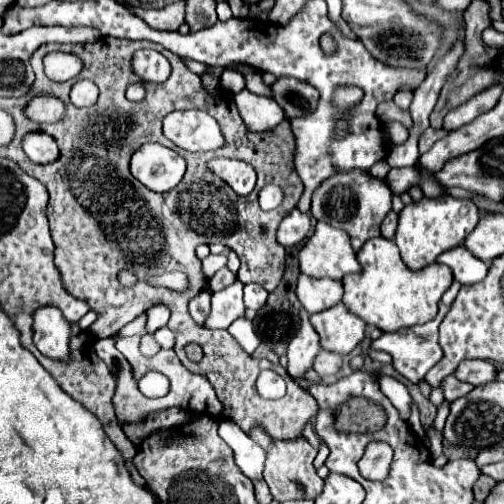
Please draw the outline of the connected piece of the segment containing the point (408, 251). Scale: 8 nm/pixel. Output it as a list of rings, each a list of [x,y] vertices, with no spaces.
[[[423,196],[419,202],[411,202],[399,212],[395,244],[401,250],[403,262],[411,270],[421,270],[433,264],[441,252],[463,244],[467,234],[473,232],[473,228],[477,226],[479,218],[481,218],[479,210],[471,200],[453,196],[437,196],[437,198]]]

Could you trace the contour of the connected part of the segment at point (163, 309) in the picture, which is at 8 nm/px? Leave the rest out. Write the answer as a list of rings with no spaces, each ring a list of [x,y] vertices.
[[[153,306],[147,310],[149,320],[147,320],[147,332],[155,332],[161,326],[167,326],[171,318],[171,308],[169,306]]]

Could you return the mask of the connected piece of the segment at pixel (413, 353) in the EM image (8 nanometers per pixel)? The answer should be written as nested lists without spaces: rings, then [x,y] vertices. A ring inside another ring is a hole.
[[[453,282],[453,284],[449,286],[449,290],[443,294],[443,298],[441,298],[441,302],[439,302],[439,312],[437,312],[437,316],[435,316],[431,322],[427,322],[427,324],[423,324],[423,326],[401,328],[401,330],[397,330],[397,332],[383,332],[377,340],[371,342],[371,348],[373,348],[373,350],[389,352],[389,354],[395,358],[395,368],[397,368],[407,380],[411,380],[411,382],[415,382],[415,384],[421,382],[421,380],[425,378],[425,374],[427,374],[427,372],[439,362],[439,358],[443,356],[443,352],[441,352],[441,348],[439,348],[439,344],[437,344],[437,336],[439,336],[437,330],[439,330],[439,324],[441,324],[441,320],[445,318],[445,314],[447,314],[447,310],[449,310],[453,298],[457,296],[459,288],[461,288],[459,282]]]

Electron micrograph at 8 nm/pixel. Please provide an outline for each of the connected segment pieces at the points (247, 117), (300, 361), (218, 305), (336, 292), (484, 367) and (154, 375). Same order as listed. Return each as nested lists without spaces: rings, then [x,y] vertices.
[[[241,90],[239,94],[235,94],[235,104],[239,108],[243,122],[253,132],[271,130],[285,118],[283,110],[277,106],[275,100],[267,96],[257,96],[249,90]]]
[[[303,310],[303,314],[299,314],[299,330],[295,330],[295,336],[287,346],[287,372],[291,376],[303,376],[303,372],[313,366],[313,358],[319,350],[319,336],[309,324],[309,314]]]
[[[237,280],[229,288],[221,292],[213,292],[211,296],[211,312],[205,320],[205,328],[227,328],[233,320],[241,318],[245,312],[243,304],[243,284]]]
[[[301,274],[297,280],[297,298],[309,314],[339,304],[341,296],[343,296],[343,284],[337,280],[329,280],[329,278],[315,280],[305,274]]]
[[[467,360],[457,366],[453,376],[473,386],[479,386],[479,384],[495,380],[495,368],[485,360]]]
[[[149,370],[141,380],[139,380],[139,390],[141,394],[145,394],[147,398],[159,398],[165,396],[169,390],[169,380],[165,378],[165,374]]]

